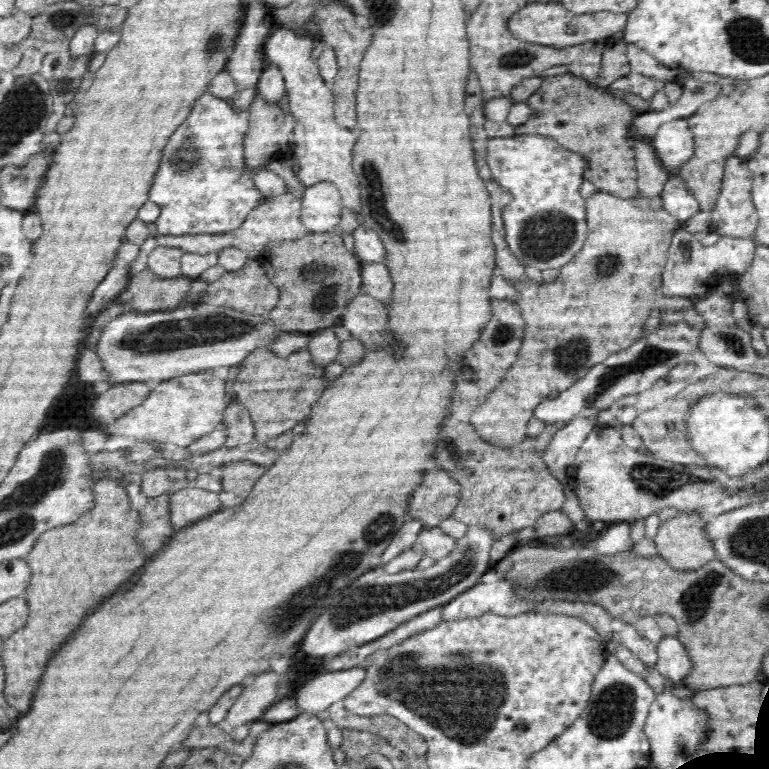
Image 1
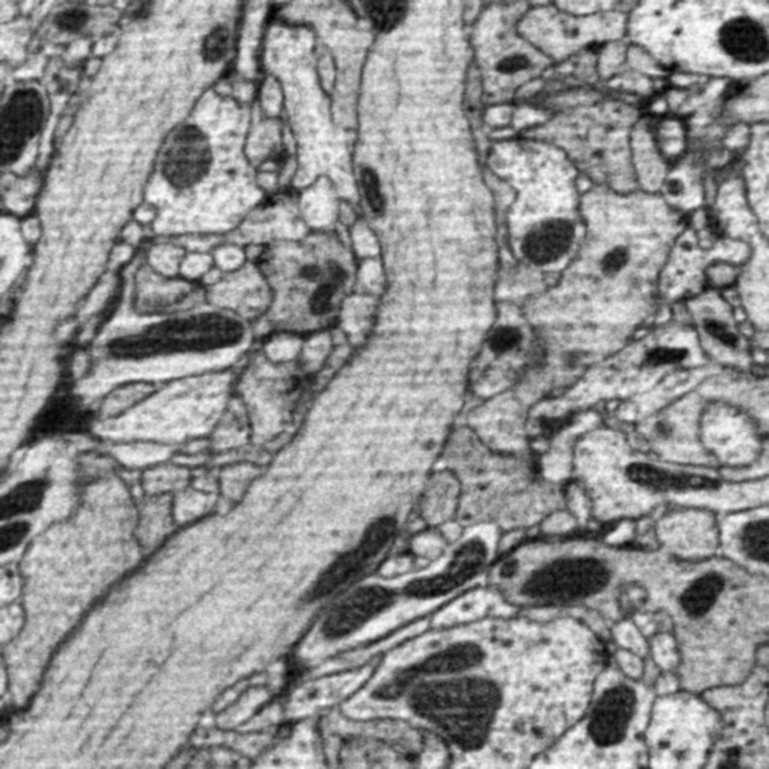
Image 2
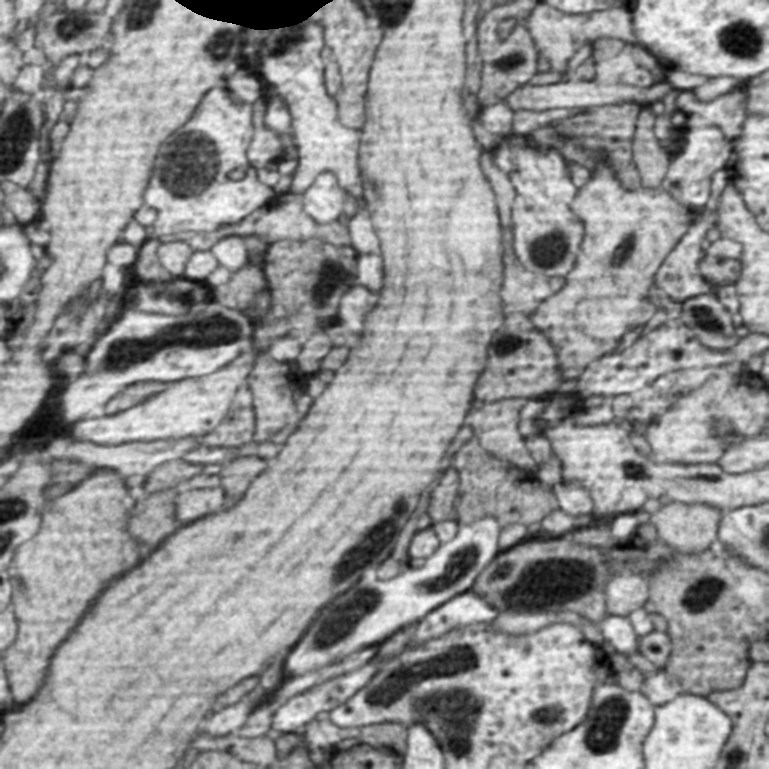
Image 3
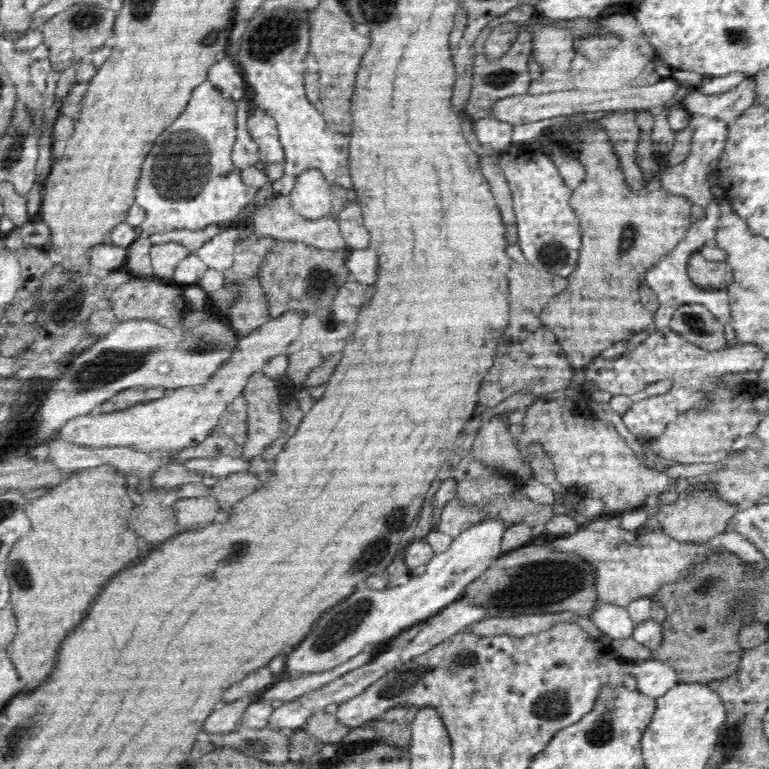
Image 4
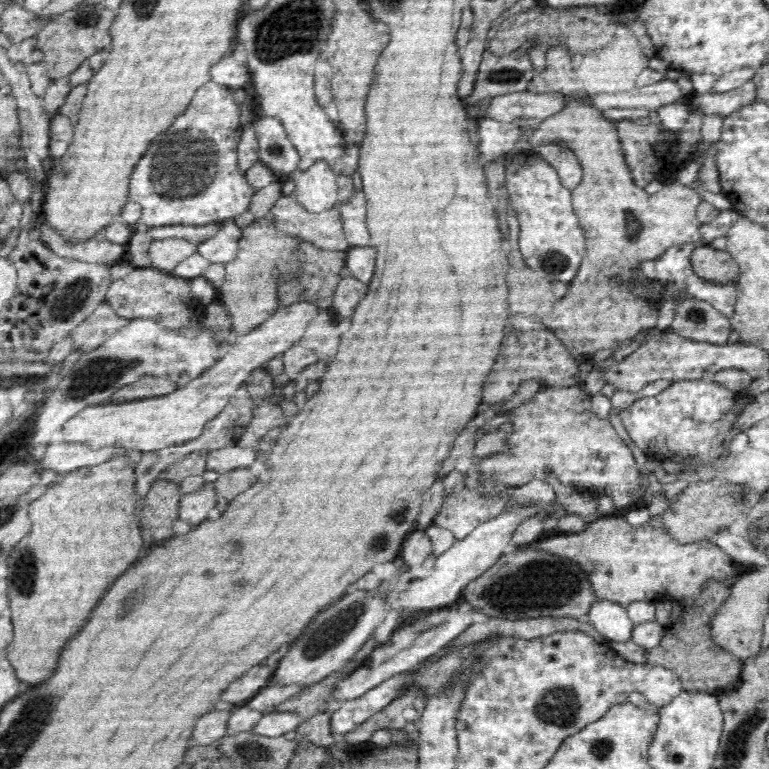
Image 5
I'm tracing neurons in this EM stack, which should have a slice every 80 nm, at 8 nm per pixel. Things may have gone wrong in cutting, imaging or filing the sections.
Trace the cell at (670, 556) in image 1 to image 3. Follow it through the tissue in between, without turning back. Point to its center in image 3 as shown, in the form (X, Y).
(688, 528)

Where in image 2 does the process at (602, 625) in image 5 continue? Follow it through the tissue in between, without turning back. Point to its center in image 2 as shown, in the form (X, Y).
(624, 632)

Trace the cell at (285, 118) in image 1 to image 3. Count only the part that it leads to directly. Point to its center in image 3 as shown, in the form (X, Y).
(266, 148)

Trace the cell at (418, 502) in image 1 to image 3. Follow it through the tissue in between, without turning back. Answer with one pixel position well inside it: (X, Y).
(443, 499)

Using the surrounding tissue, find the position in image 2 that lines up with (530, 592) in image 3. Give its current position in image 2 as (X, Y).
(537, 591)

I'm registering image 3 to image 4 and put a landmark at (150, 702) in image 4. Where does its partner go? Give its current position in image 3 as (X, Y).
(143, 710)

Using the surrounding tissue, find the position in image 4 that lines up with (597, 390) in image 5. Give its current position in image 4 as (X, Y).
(595, 391)

